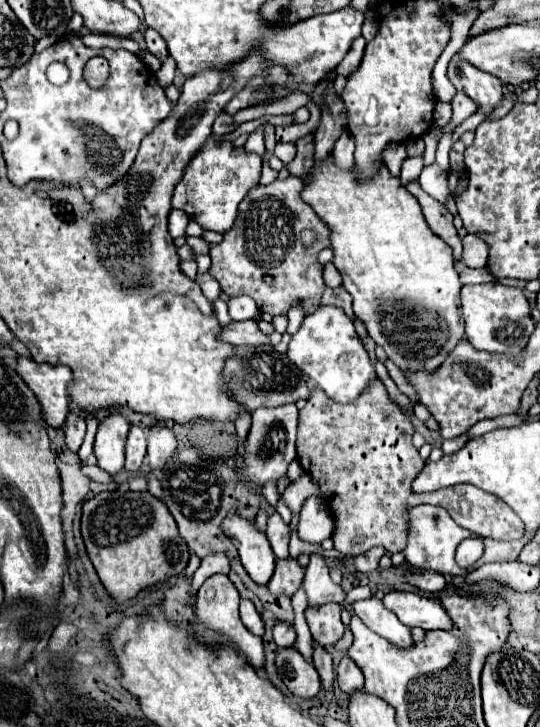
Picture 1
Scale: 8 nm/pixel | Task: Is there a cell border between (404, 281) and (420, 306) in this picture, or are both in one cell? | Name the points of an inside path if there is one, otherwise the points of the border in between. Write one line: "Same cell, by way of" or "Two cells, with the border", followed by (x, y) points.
Same cell, by way of (414, 293)

